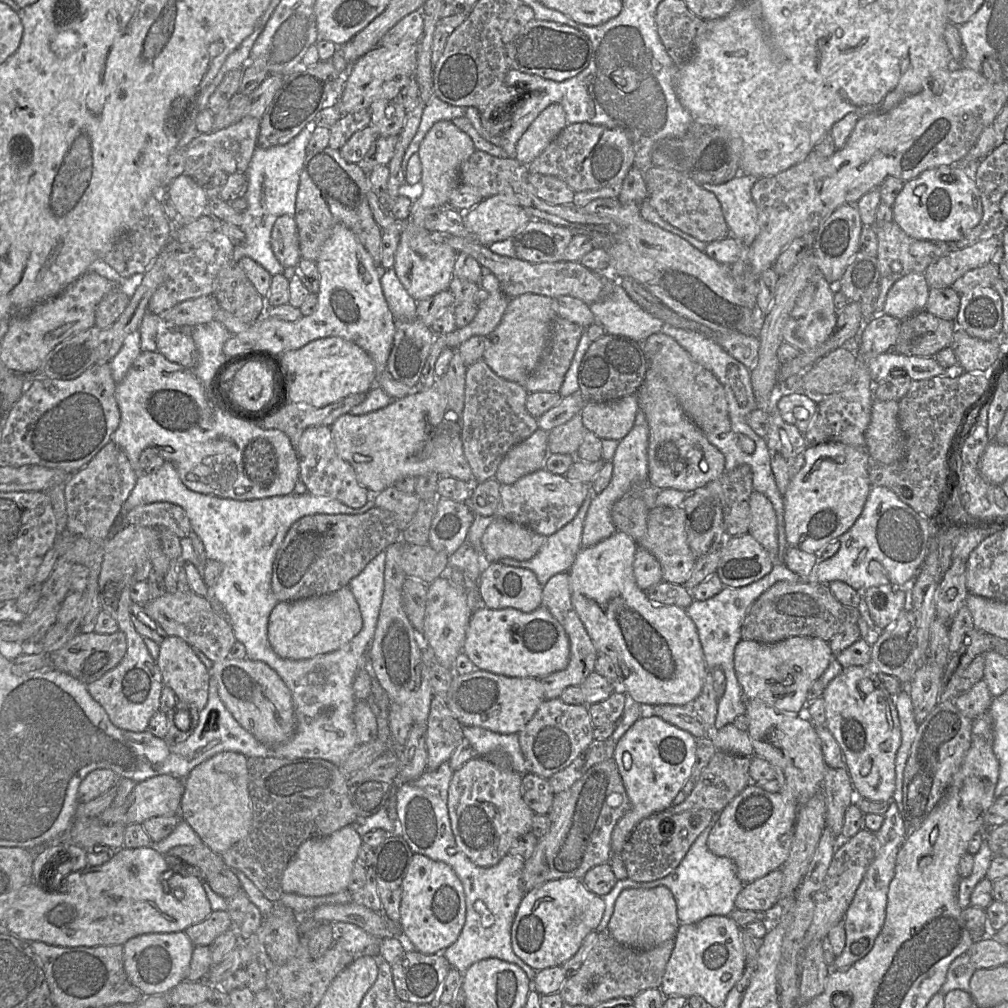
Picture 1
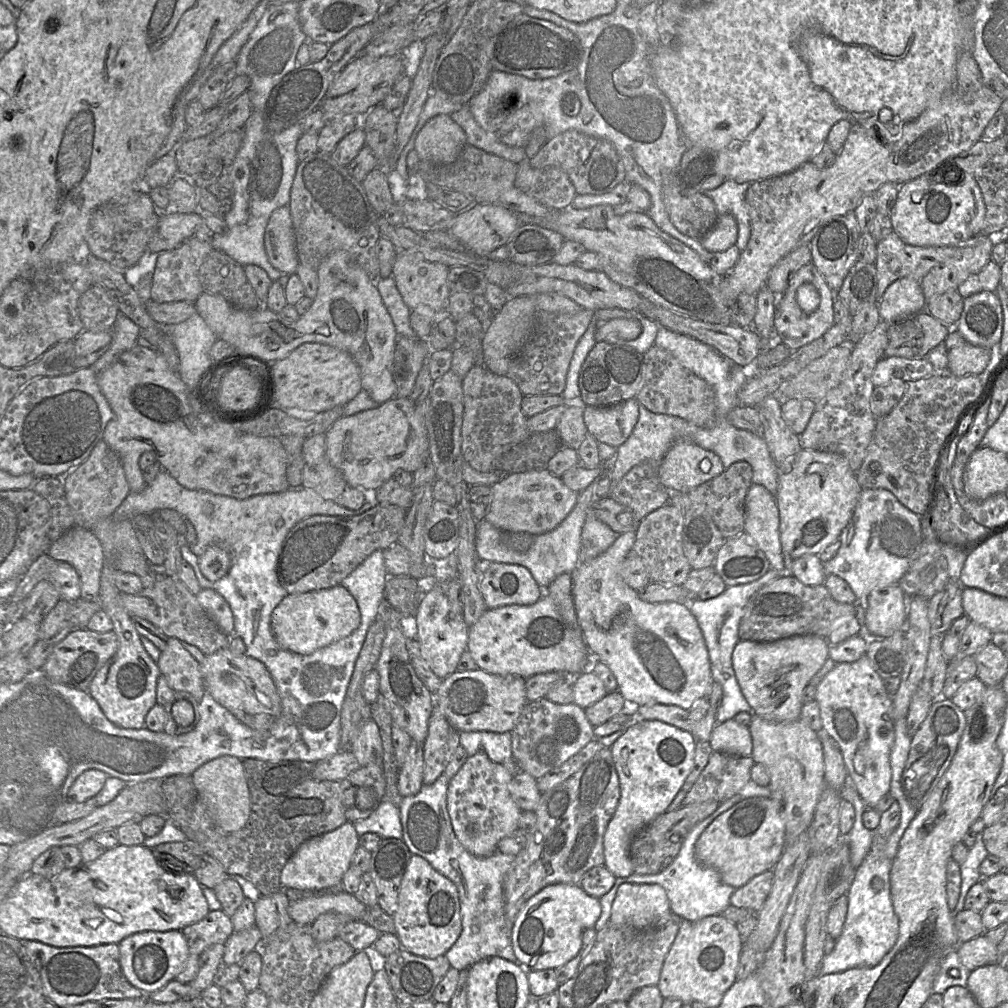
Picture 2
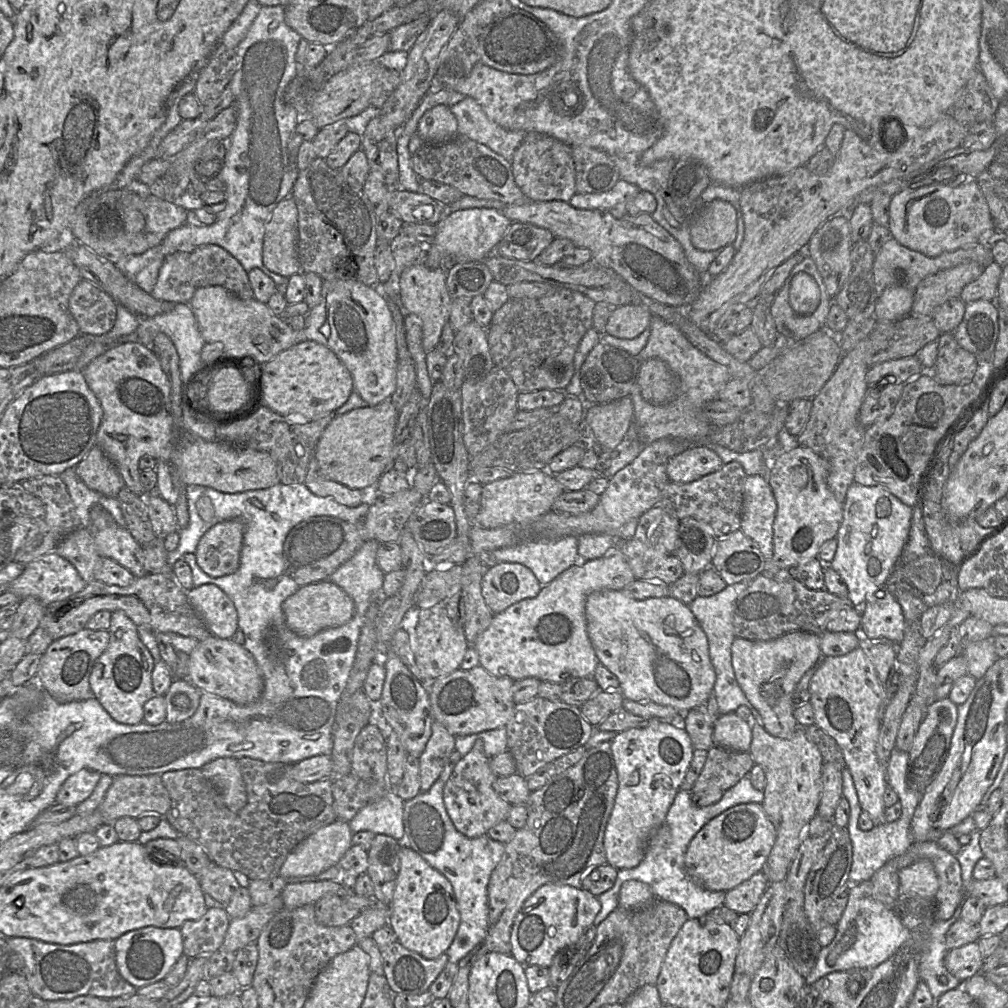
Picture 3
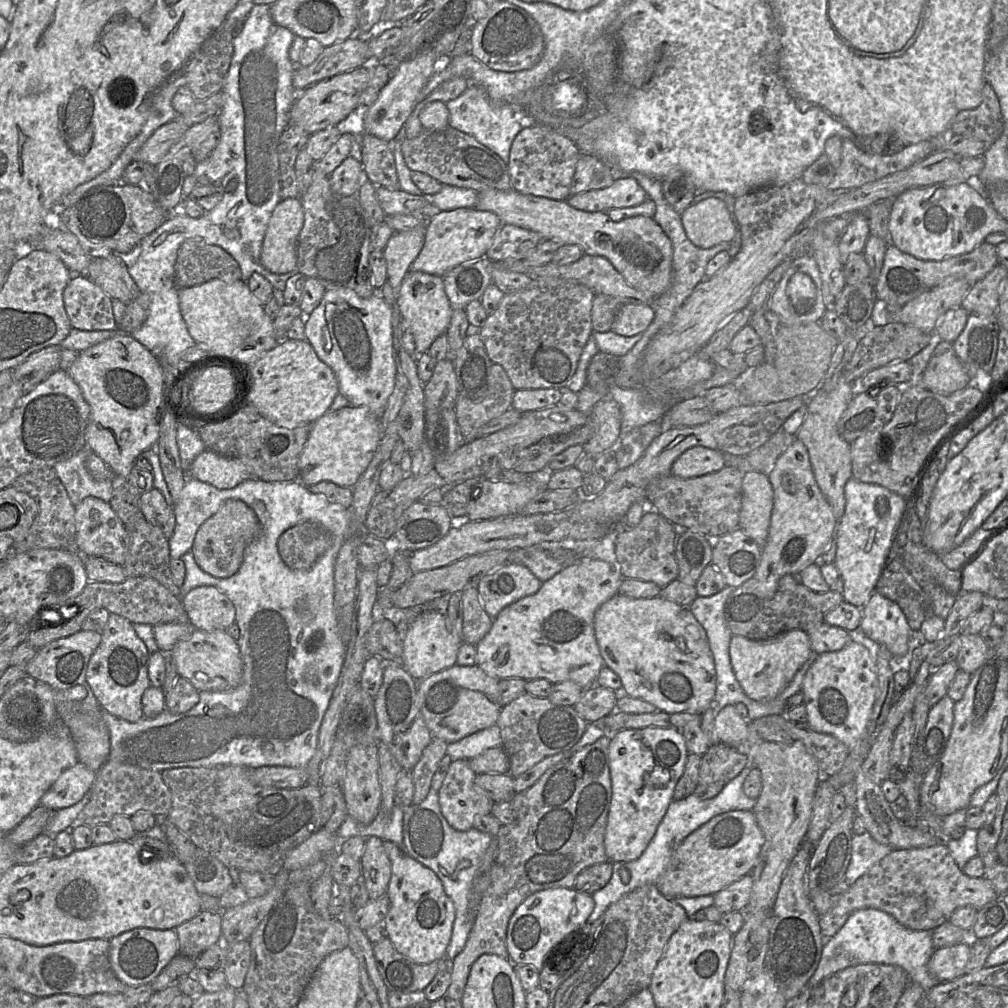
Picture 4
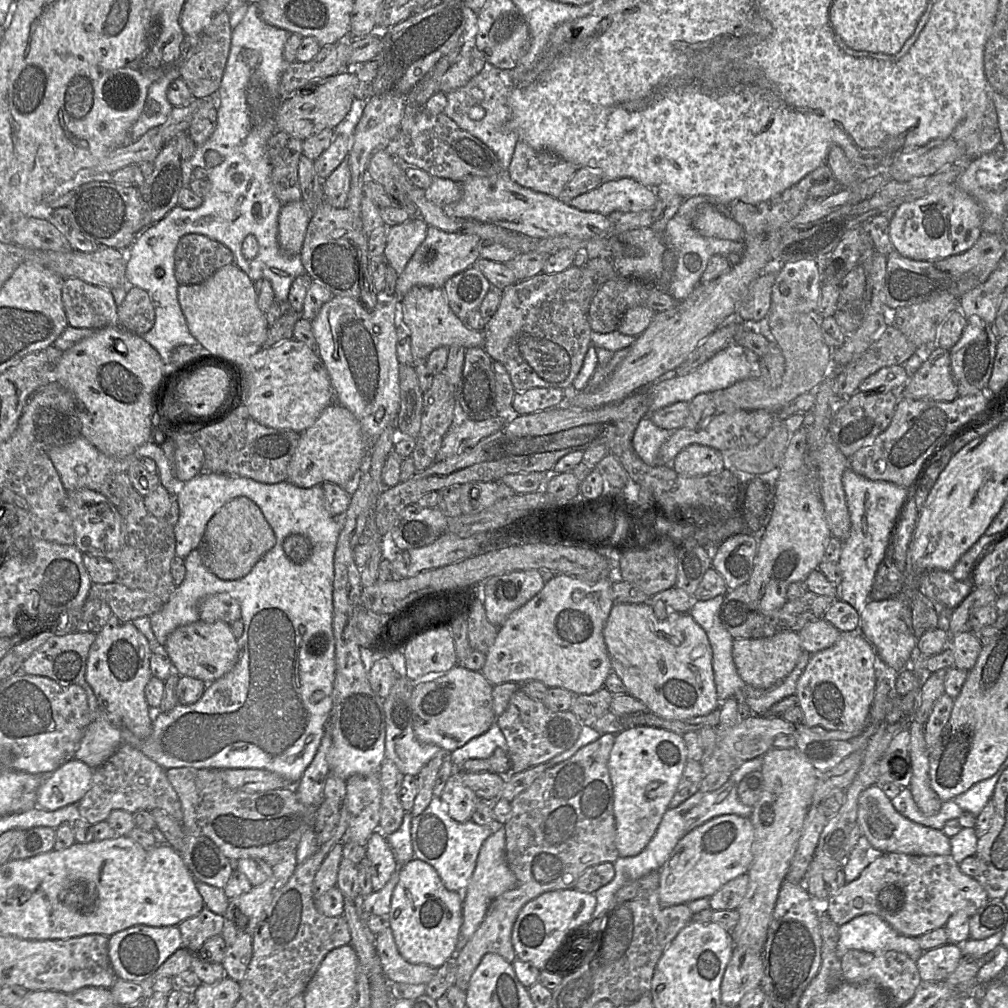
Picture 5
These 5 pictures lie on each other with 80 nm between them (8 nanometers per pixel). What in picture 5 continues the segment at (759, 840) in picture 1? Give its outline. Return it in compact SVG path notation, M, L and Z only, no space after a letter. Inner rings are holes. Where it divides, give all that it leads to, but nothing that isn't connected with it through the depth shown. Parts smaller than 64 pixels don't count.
M739 815L715 817L695 828L675 846L660 868L658 898L662 906L674 906L710 898L730 880L747 874L752 863L754 830L749 818Z

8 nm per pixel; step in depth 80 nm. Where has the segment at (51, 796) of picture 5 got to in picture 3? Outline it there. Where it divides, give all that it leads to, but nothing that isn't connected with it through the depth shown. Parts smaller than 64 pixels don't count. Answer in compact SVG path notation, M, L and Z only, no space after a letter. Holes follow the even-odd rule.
M88 769L72 774L60 786L55 803L77 806L92 794L100 777L100 773Z

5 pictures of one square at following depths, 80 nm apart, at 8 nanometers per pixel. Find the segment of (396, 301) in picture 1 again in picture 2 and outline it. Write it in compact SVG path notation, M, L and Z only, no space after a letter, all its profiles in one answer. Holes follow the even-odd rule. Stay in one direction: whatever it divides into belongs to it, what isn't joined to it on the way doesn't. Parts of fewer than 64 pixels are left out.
M393 277L380 278L376 287L388 310L398 337L406 337L411 340L419 339L410 325L411 310L404 303Z

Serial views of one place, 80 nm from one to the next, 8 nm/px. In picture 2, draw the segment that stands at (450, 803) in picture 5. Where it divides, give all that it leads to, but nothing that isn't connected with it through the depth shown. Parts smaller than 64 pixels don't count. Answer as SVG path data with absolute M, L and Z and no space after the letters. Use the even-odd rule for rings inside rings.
M478 751L449 780L446 802L453 831L461 845L476 857L492 855L498 851L499 841L518 829L521 810L508 788L512 777L502 764L491 761L484 751Z

